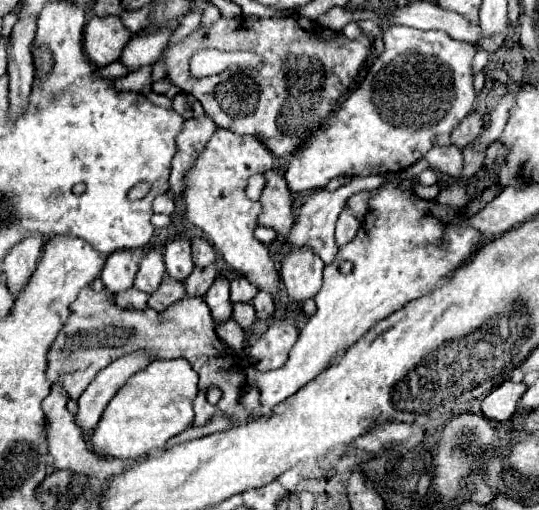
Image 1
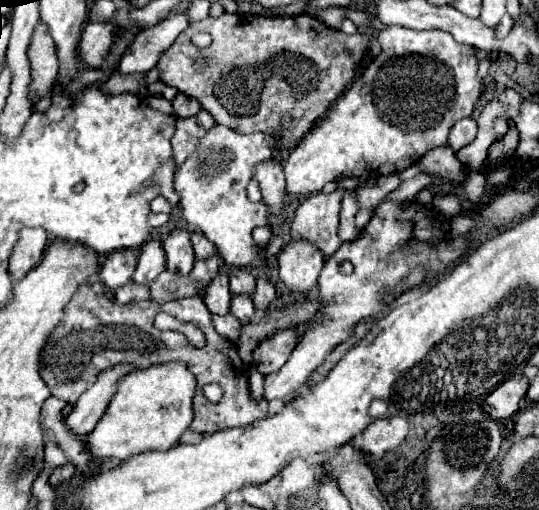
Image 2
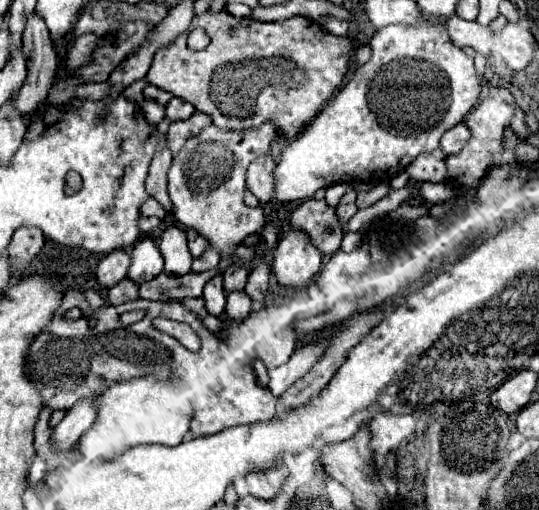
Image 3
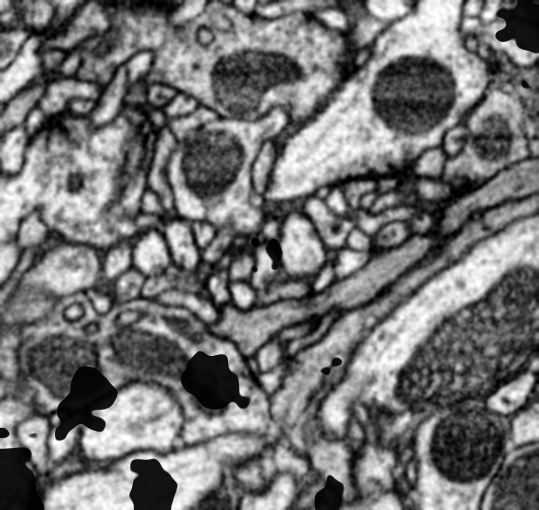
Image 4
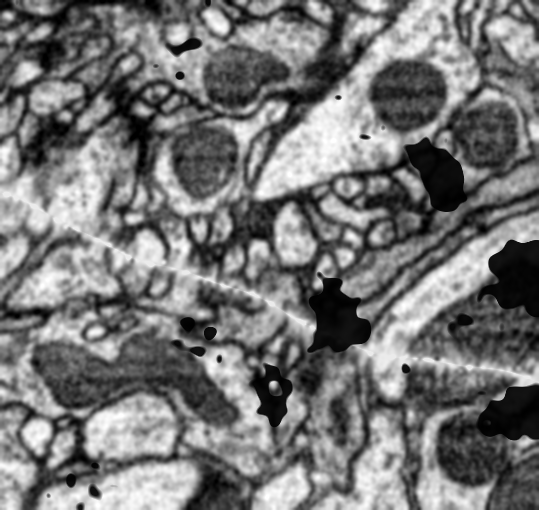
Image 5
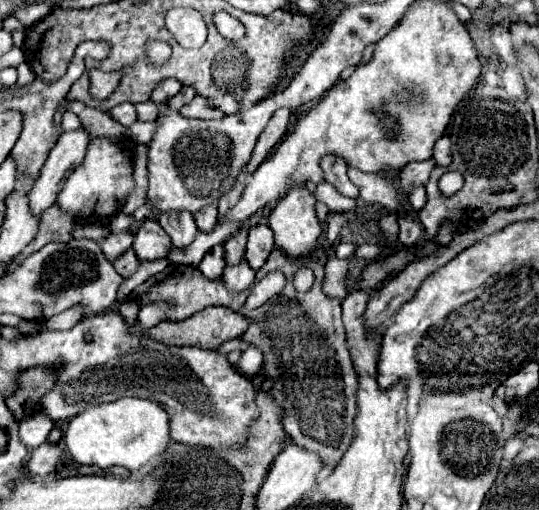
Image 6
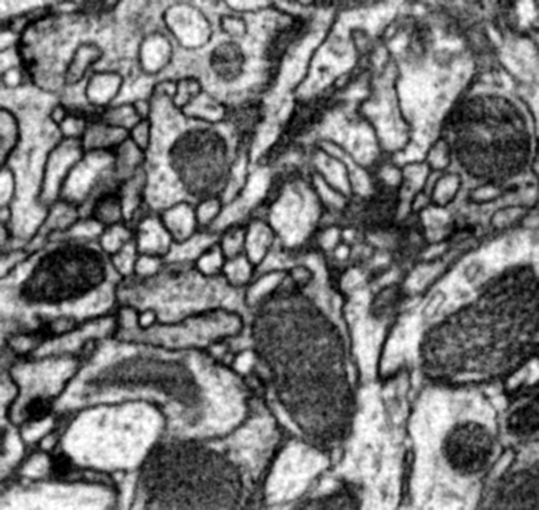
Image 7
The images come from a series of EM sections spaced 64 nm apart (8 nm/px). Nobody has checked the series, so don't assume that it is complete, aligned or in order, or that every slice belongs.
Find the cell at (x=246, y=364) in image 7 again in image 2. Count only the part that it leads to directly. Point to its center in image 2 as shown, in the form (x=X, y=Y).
(x=270, y=356)

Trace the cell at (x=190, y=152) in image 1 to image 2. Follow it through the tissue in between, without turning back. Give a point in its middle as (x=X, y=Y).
(x=189, y=131)

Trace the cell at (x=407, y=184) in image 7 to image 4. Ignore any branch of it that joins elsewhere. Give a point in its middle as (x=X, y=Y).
(x=432, y=162)

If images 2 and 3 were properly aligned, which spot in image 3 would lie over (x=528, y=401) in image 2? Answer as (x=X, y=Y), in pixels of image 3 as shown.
(x=533, y=398)

